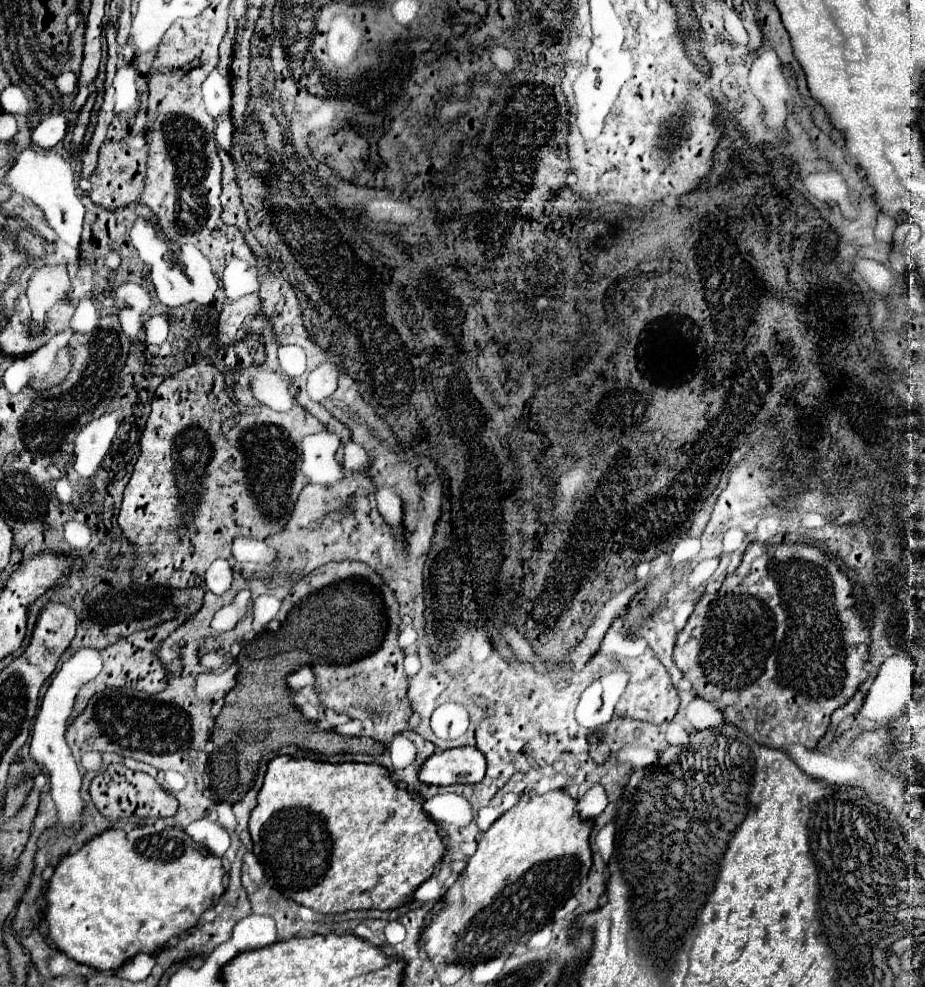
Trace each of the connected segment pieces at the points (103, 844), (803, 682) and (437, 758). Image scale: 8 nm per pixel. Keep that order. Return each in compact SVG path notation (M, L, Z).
M153 825L137 827L131 833L107 829L87 841L77 853L59 859L43 895L45 909L41 913L41 923L47 927L47 939L57 951L97 971L111 971L137 953L155 953L157 947L167 943L173 935L195 925L201 913L213 905L213 897L225 891L223 877L225 869L221 859L195 845L187 833L175 827L165 827L163 833L155 831Z
M753 541L745 555L741 565L729 573L721 585L721 589L715 595L703 595L691 617L687 619L687 625L681 629L677 643L675 643L675 653L673 653L673 661L679 667L679 671L683 671L683 675L691 681L695 693L709 701L715 703L723 717L729 723L735 723L739 729L743 729L743 733L747 733L749 737L753 737L759 745L765 745L769 749L779 749L779 751L787 751L789 745L797 743L803 745L805 749L815 749L817 741L825 735L827 725L829 725L829 717L835 709L843 707L845 703L849 703L849 699L857 693L859 685L869 677L867 671L867 659L869 659L869 623L859 615L859 611L855 609L855 595L853 595L853 583L849 581L845 569L827 557L825 551L817 549L815 545L807 545L807 543L779 543L779 545L769 545L769 543L761 543L761 541Z
M475 747L435 751L417 773L425 785L479 783L485 777L485 757Z

